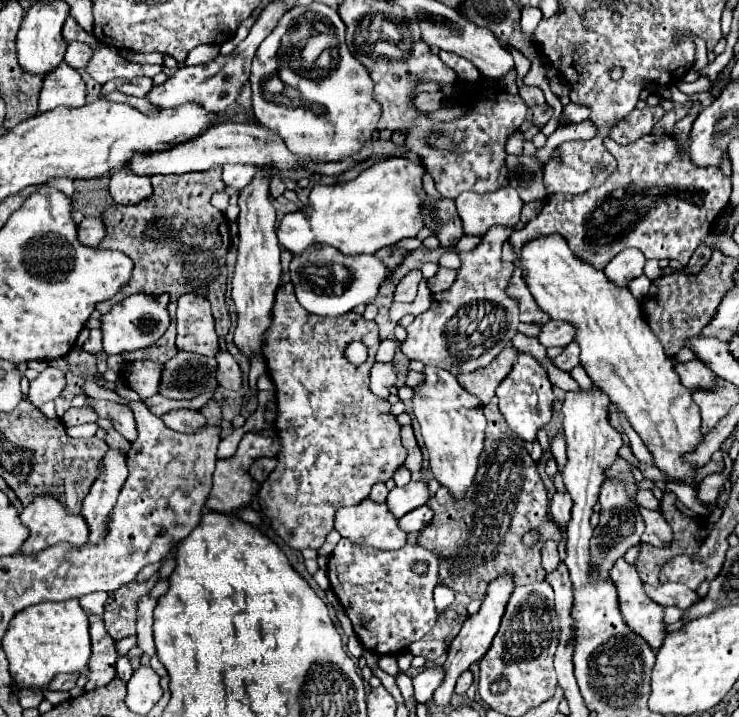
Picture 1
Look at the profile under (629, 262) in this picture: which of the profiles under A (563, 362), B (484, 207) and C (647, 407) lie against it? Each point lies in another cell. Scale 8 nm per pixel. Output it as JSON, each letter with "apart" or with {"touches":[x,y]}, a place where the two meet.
{"A":"apart","B":"apart","C":{"touches":[612,281]}}

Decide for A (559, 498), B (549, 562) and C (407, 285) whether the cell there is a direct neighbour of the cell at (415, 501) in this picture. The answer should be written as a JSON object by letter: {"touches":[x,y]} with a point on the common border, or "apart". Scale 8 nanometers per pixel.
{"A":"apart","B":"apart","C":"apart"}

